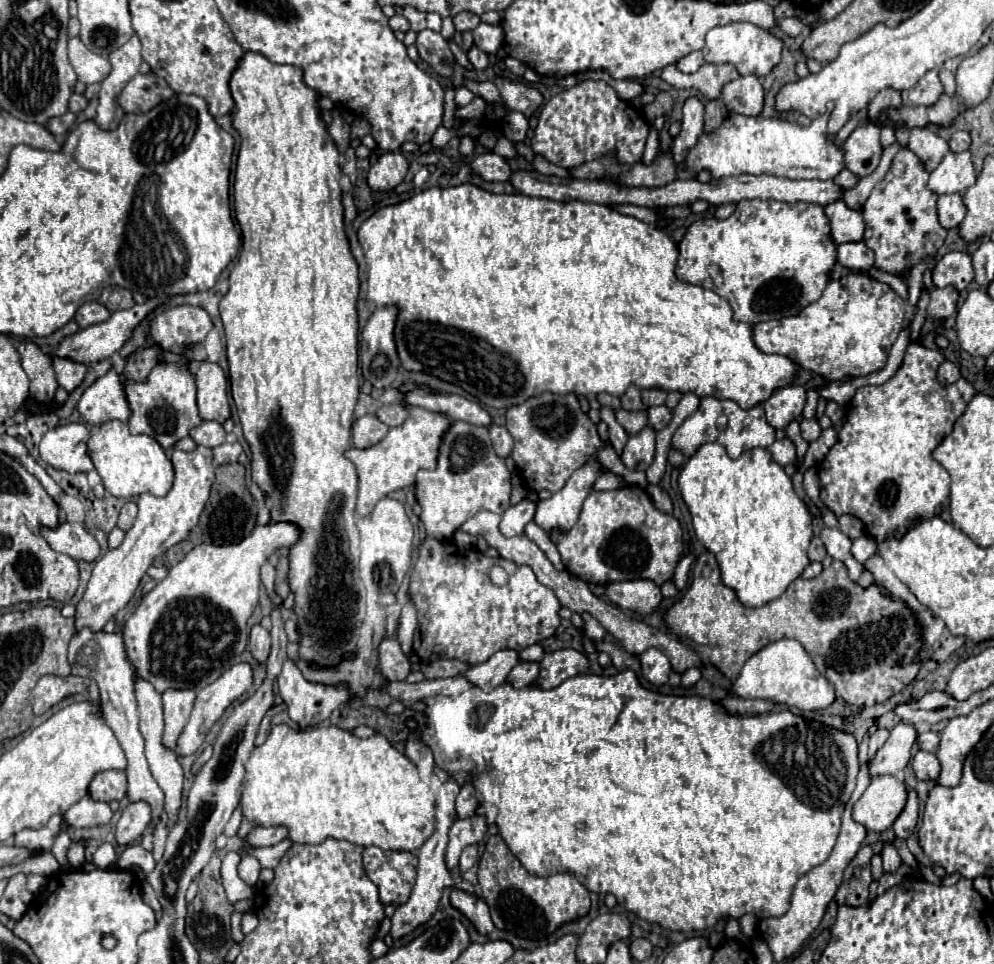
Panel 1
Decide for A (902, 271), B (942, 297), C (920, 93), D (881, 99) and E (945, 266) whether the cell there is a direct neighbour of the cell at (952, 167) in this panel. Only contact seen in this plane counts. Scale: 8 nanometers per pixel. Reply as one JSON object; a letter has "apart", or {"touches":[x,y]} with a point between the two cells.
{"A":{"touches":[929,188]},"B":"apart","C":"apart","D":"apart","E":"apart"}

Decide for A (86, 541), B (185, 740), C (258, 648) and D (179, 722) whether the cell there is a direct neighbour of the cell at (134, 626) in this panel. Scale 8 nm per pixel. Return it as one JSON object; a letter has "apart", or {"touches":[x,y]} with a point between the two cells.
{"A":"apart","B":{"touches":[214,680]},"C":{"touches":[248,638]},"D":{"touches":[179,689]}}

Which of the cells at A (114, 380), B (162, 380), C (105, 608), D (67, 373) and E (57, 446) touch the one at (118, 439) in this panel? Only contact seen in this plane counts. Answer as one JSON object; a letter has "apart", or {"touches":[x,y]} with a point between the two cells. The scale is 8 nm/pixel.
{"A":{"touches":[113,419]},"B":{"touches":[147,435]},"C":{"touches":[172,481]},"D":"apart","E":{"touches":[87,452]}}

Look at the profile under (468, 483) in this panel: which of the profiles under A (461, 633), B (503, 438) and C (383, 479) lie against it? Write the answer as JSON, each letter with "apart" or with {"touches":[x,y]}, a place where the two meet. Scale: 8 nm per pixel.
{"A":{"touches":[436,539]},"B":{"touches":[493,446]},"C":{"touches":[437,456]}}

